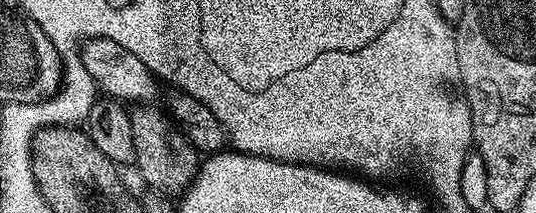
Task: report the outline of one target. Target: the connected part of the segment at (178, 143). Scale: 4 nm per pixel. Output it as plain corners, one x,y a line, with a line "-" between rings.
138,104
130,110
132,140
136,144
133,165
138,166
149,189
158,190
161,194
178,196
190,187
192,180
197,176
200,154
181,129
175,128
171,119
163,111
162,115
156,107
154,104

